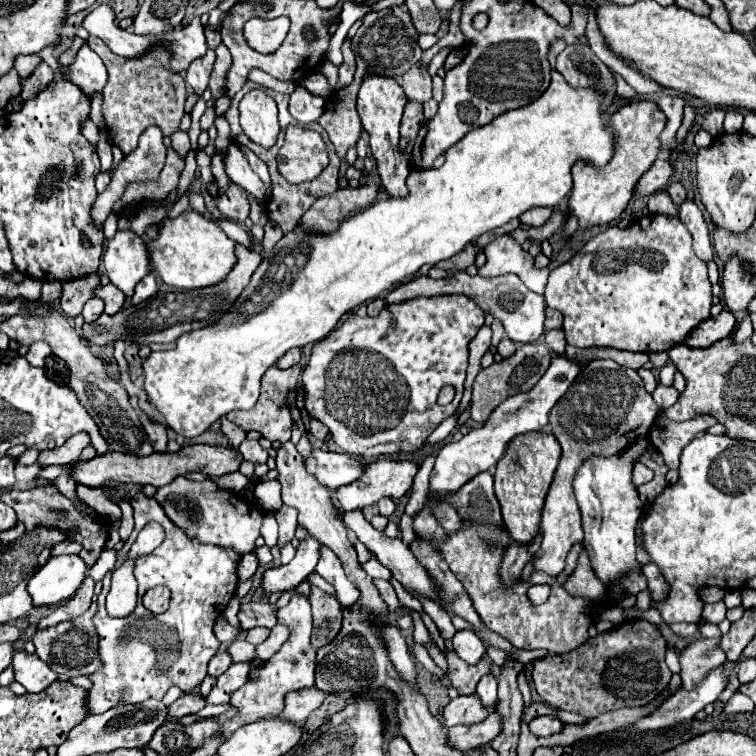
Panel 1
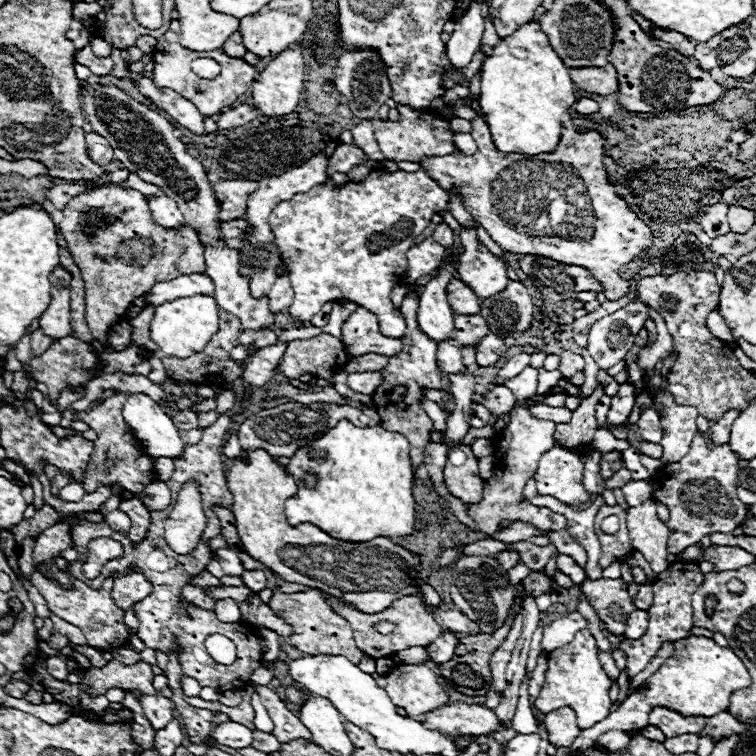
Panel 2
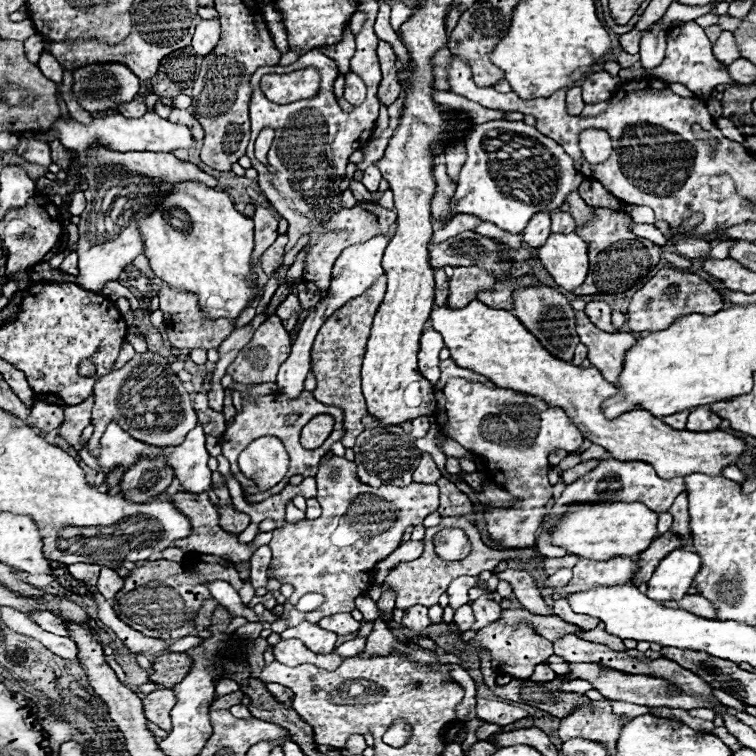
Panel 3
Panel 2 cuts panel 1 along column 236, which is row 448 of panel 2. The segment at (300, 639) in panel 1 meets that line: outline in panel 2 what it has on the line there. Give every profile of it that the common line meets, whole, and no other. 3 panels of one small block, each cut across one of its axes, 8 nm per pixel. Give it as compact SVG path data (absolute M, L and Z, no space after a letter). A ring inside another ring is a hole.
M696 432L696 438L692 440L688 454L680 462L664 464L650 478L650 482L652 482L652 498L666 504L666 508L670 510L670 520L666 522L666 526L670 530L670 536L668 536L668 552L670 554L678 554L686 546L698 544L704 536L710 536L714 532L724 532L724 534L732 532L748 516L746 504L736 494L736 488L738 488L738 458L736 458L736 454L732 454L732 450L726 444L708 448L706 436L702 432Z

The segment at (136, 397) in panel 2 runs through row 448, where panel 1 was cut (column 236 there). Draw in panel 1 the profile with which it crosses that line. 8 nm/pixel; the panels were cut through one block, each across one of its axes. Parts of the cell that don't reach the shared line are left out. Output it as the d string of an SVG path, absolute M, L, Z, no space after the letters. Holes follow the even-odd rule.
M232 142L228 154L224 156L224 166L228 178L252 194L256 200L270 200L270 172L268 166L248 148Z

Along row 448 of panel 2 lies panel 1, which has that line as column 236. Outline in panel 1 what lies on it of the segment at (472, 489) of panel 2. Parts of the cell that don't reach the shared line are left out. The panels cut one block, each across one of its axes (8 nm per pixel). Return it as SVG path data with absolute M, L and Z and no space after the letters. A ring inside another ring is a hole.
M186 446L182 448L178 454L172 452L164 452L164 454L150 454L150 456L132 456L132 454L122 454L122 452L108 452L104 456L96 456L88 462L76 464L72 474L74 478L90 488L98 488L102 484L152 484L154 488L166 486L170 480L174 480L174 476L184 476L186 472L202 472L208 476L224 476L230 472L236 472L240 468L240 456L234 458L234 450L232 448L224 448L224 446Z

